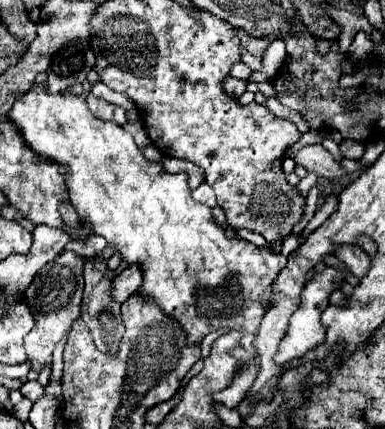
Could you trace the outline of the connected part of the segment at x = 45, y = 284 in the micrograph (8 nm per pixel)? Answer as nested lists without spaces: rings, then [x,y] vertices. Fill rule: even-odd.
[[[63,250],[59,258],[55,258],[55,266],[45,266],[39,270],[23,292],[23,302],[31,306],[31,314],[35,318],[33,330],[25,336],[25,350],[31,364],[31,370],[41,372],[45,366],[51,366],[51,354],[59,340],[63,340],[69,332],[69,326],[75,318],[79,318],[81,308],[81,294],[83,294],[83,258],[71,250]],[[51,268],[51,270],[49,270]],[[51,338],[51,340],[49,340]]]

